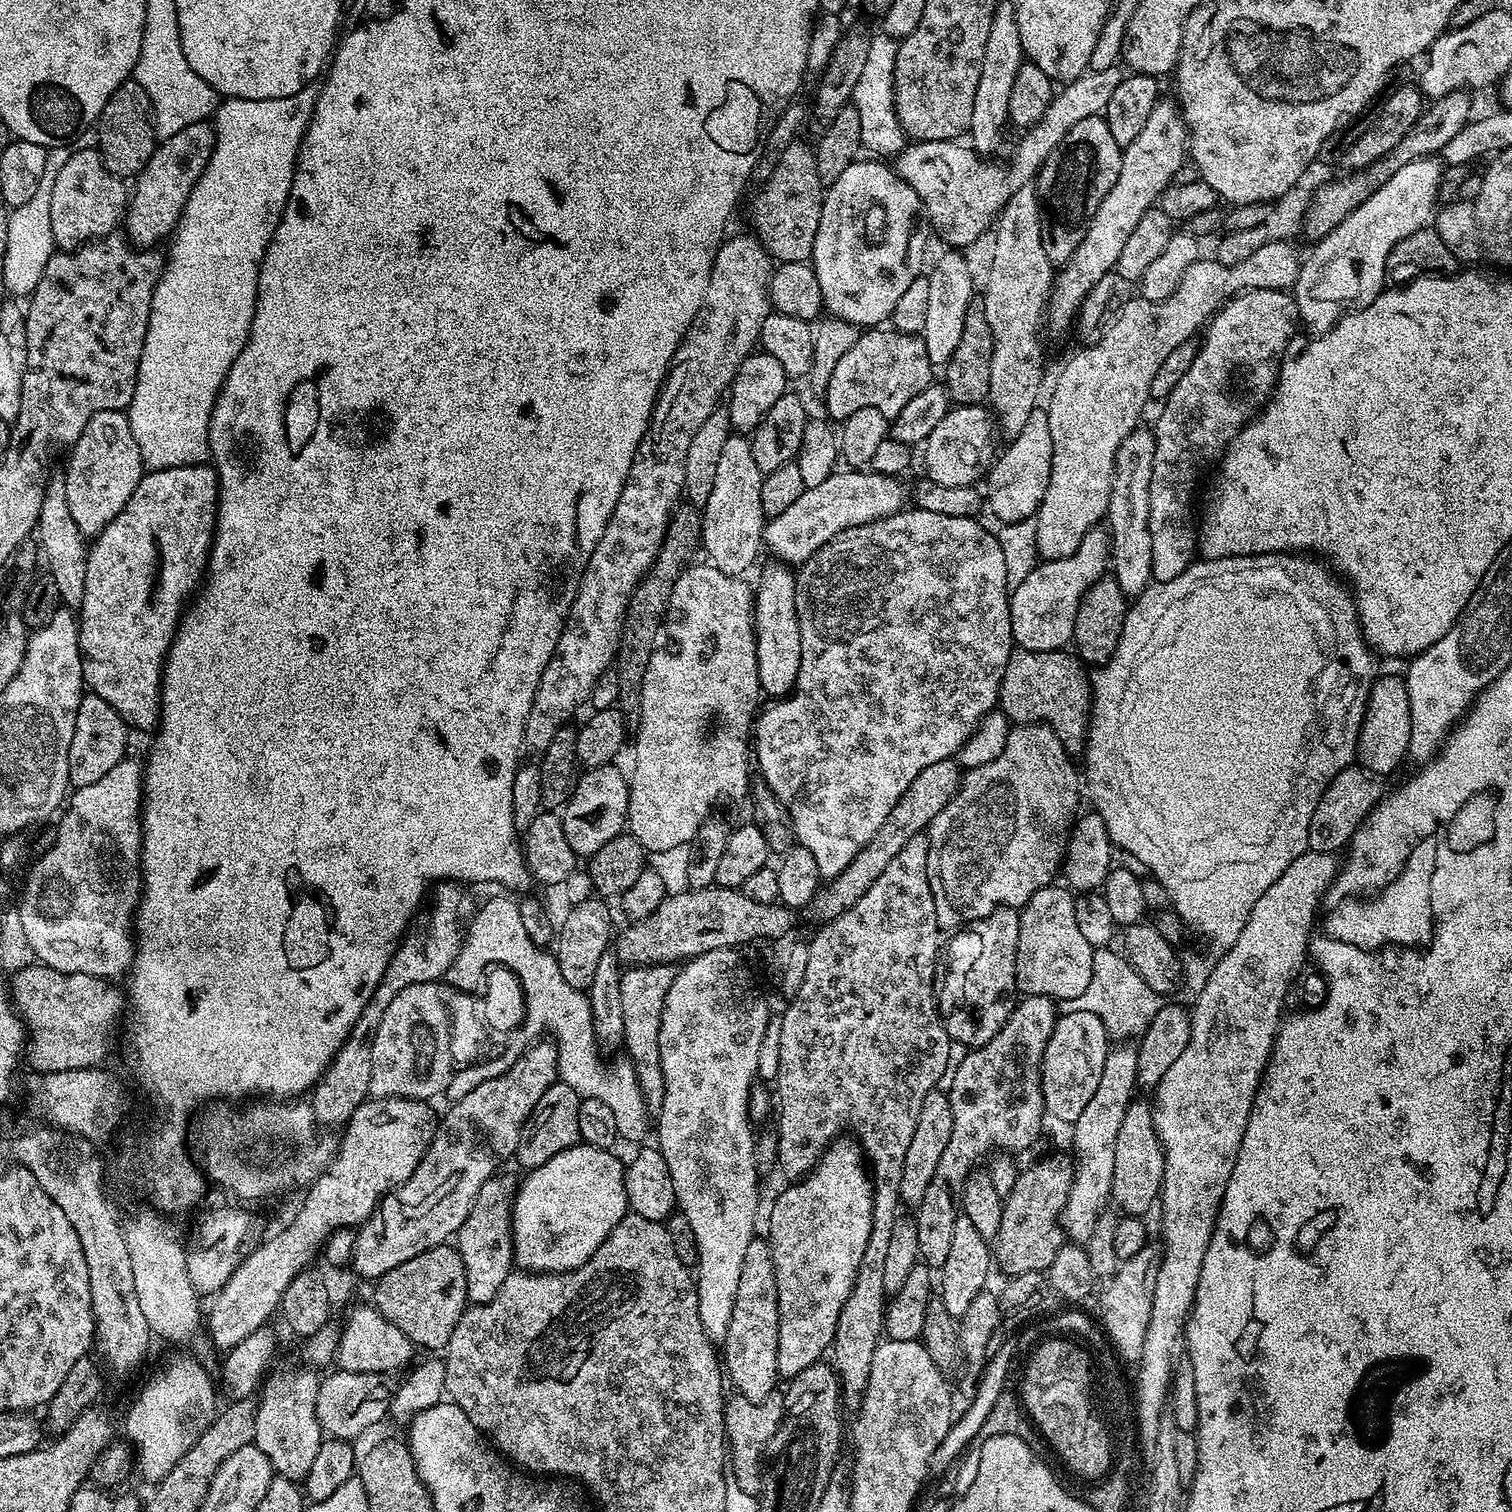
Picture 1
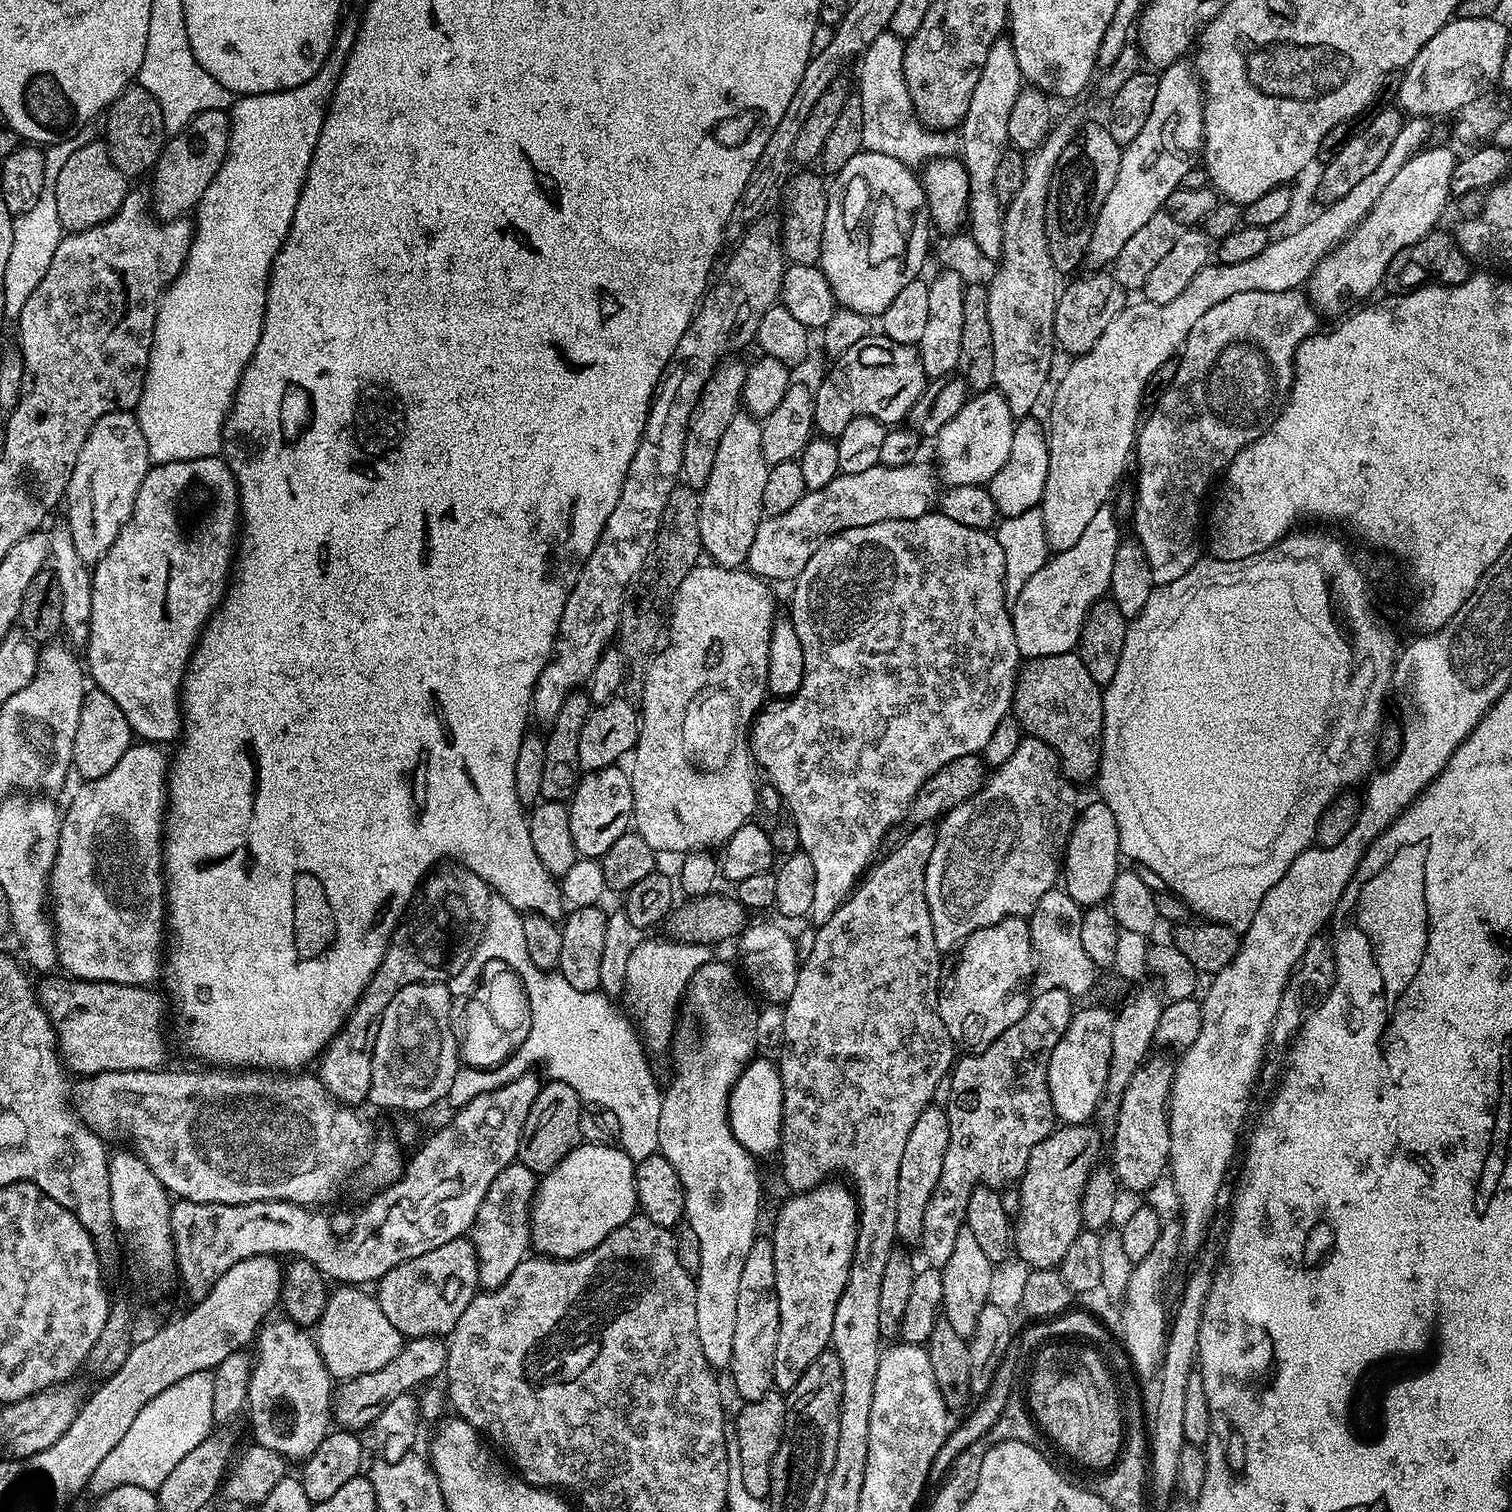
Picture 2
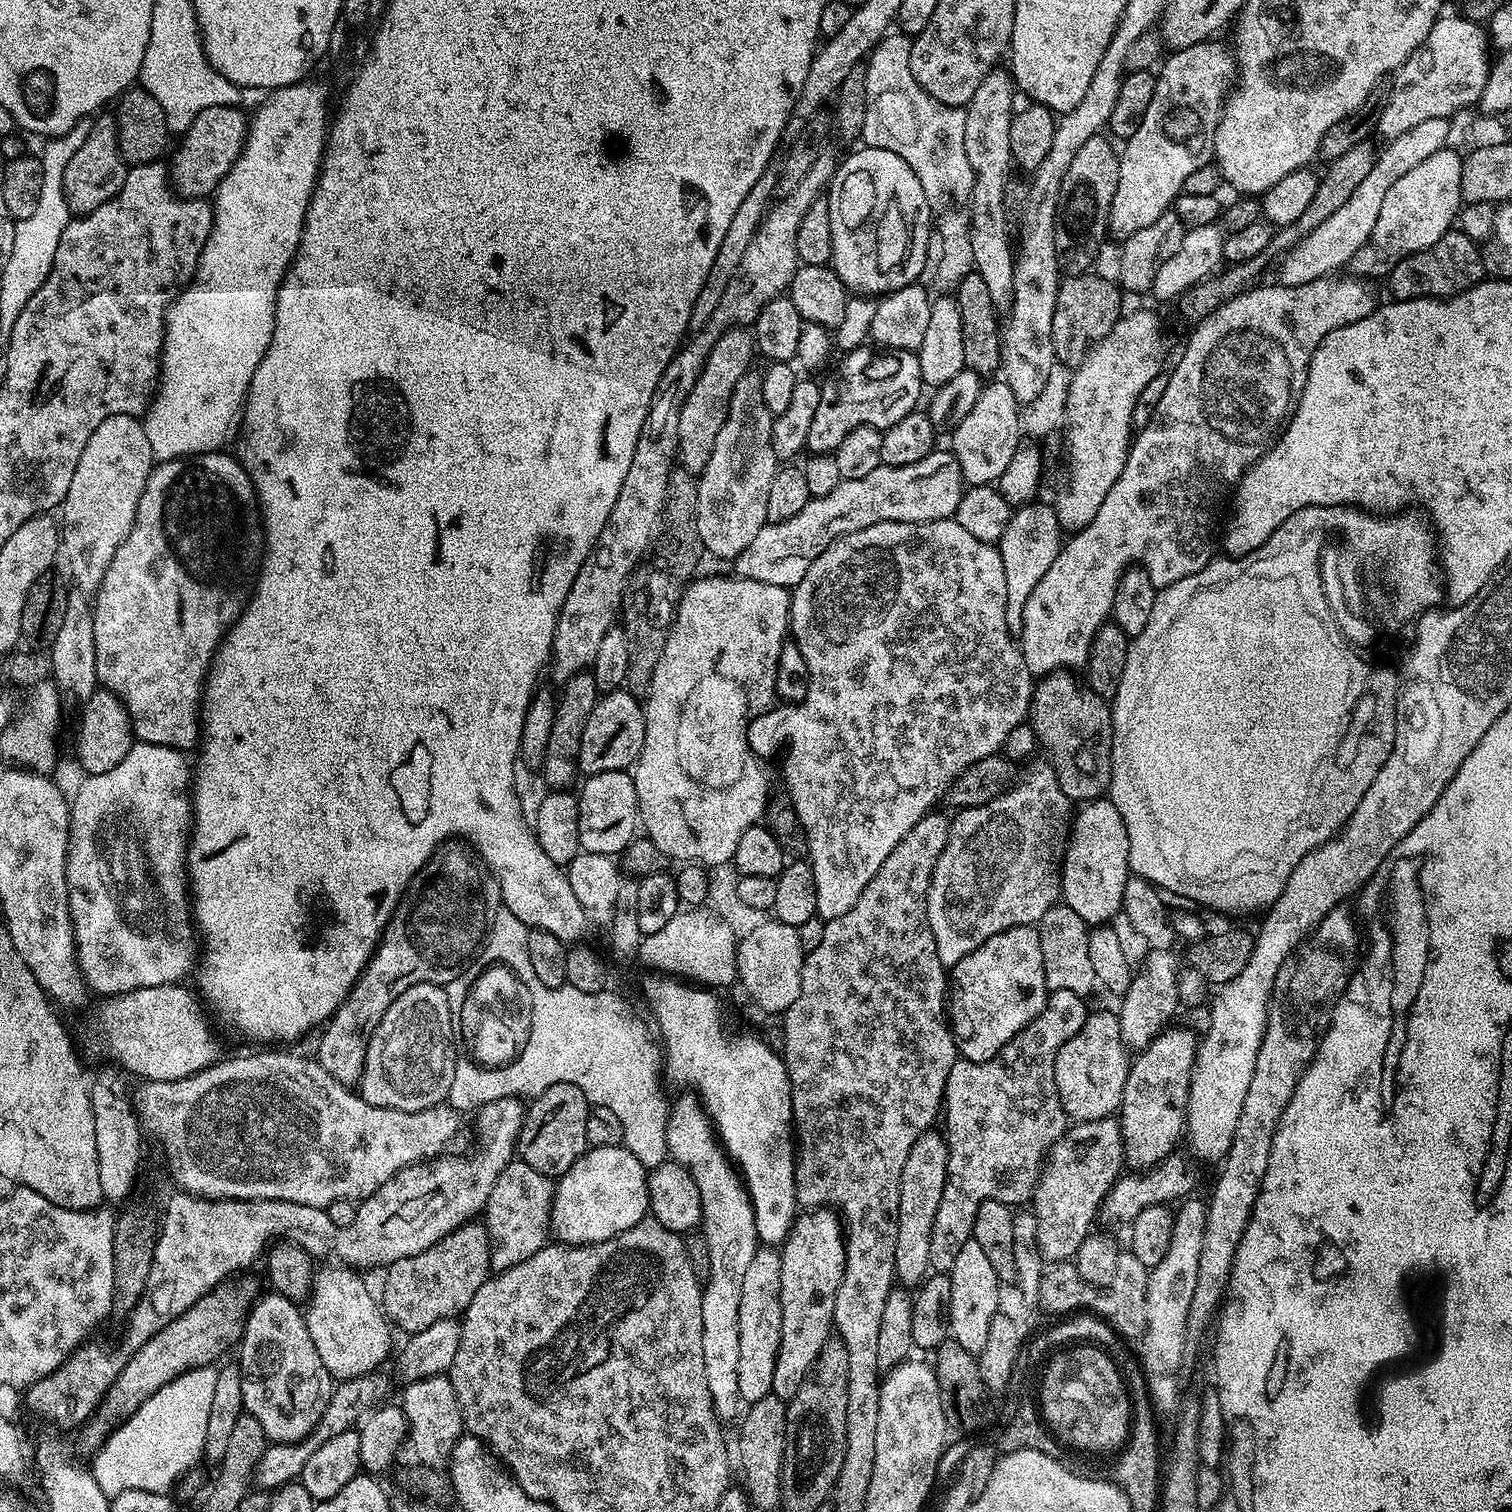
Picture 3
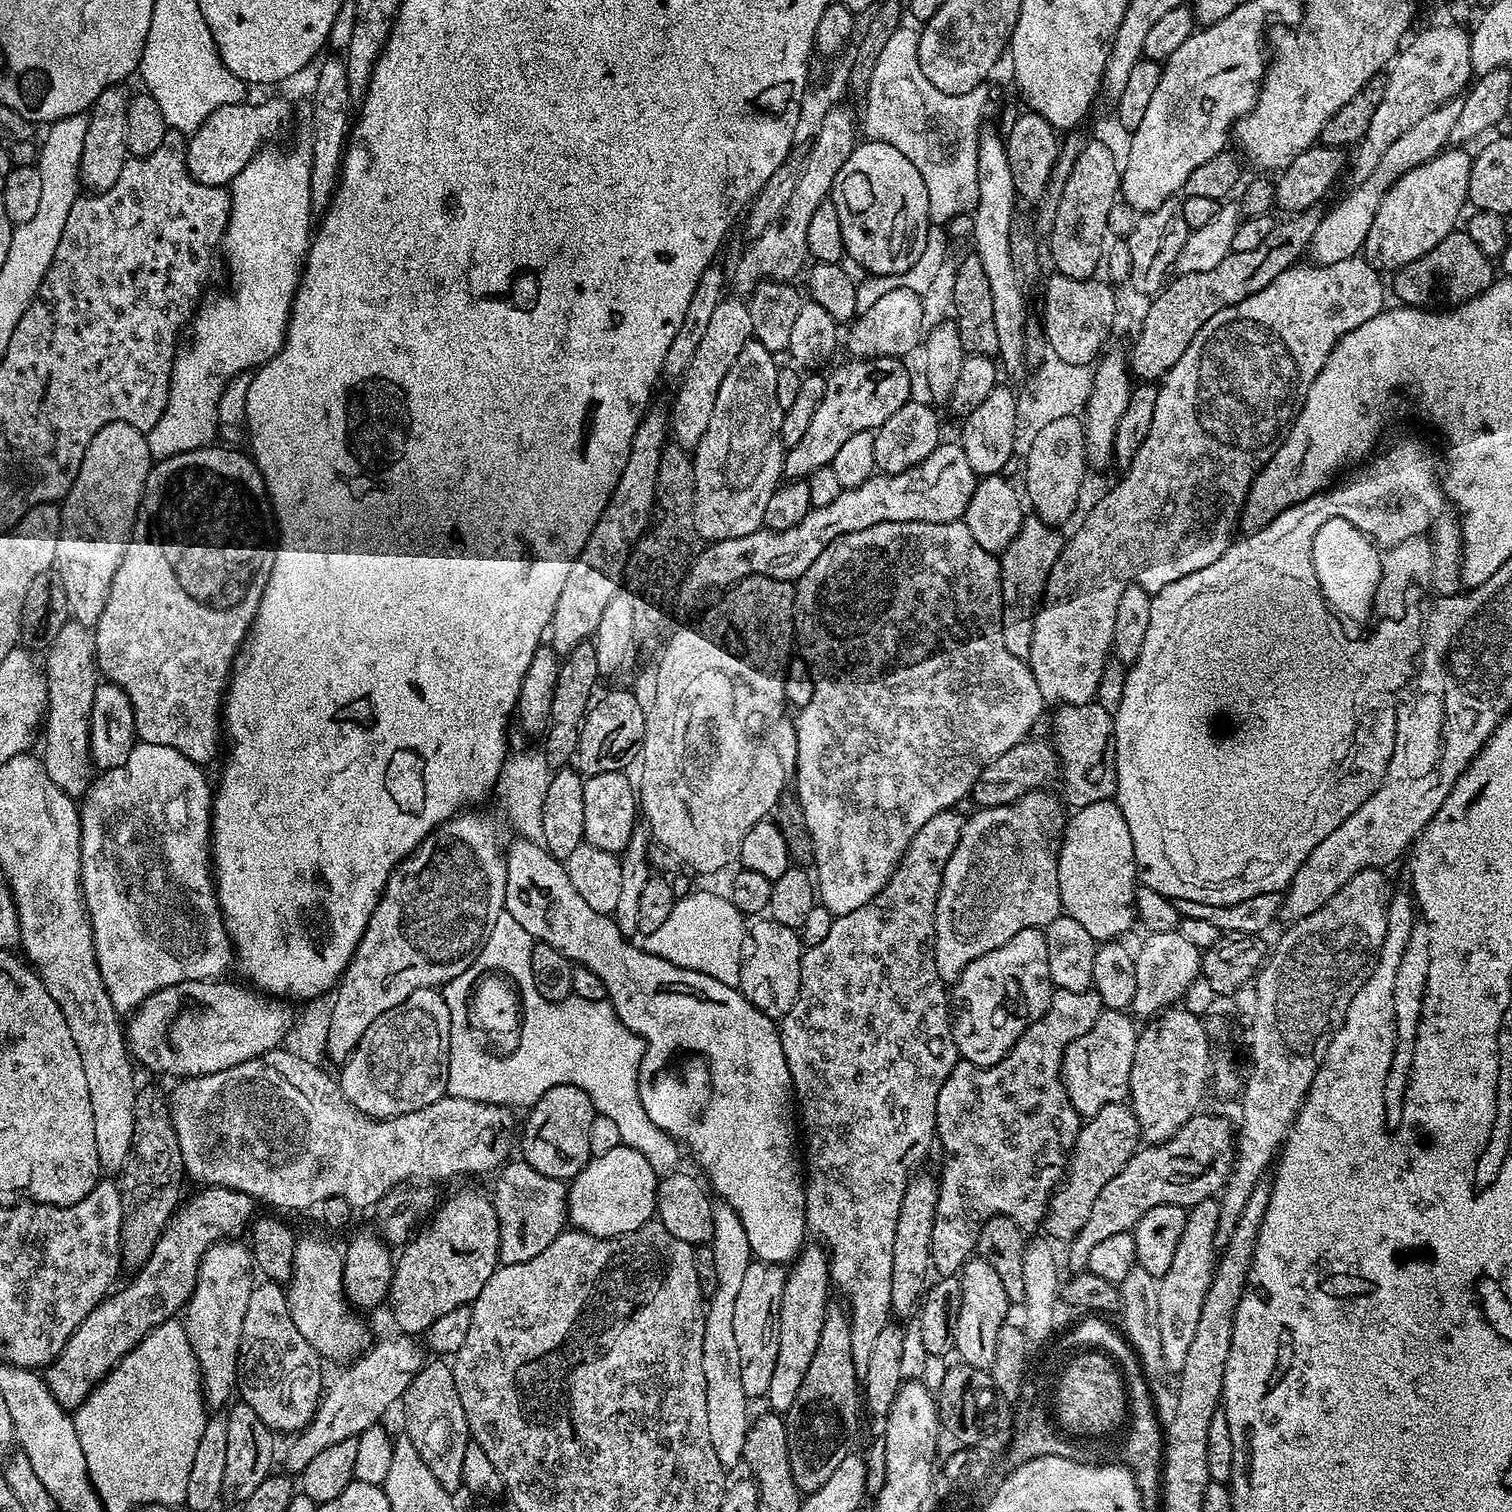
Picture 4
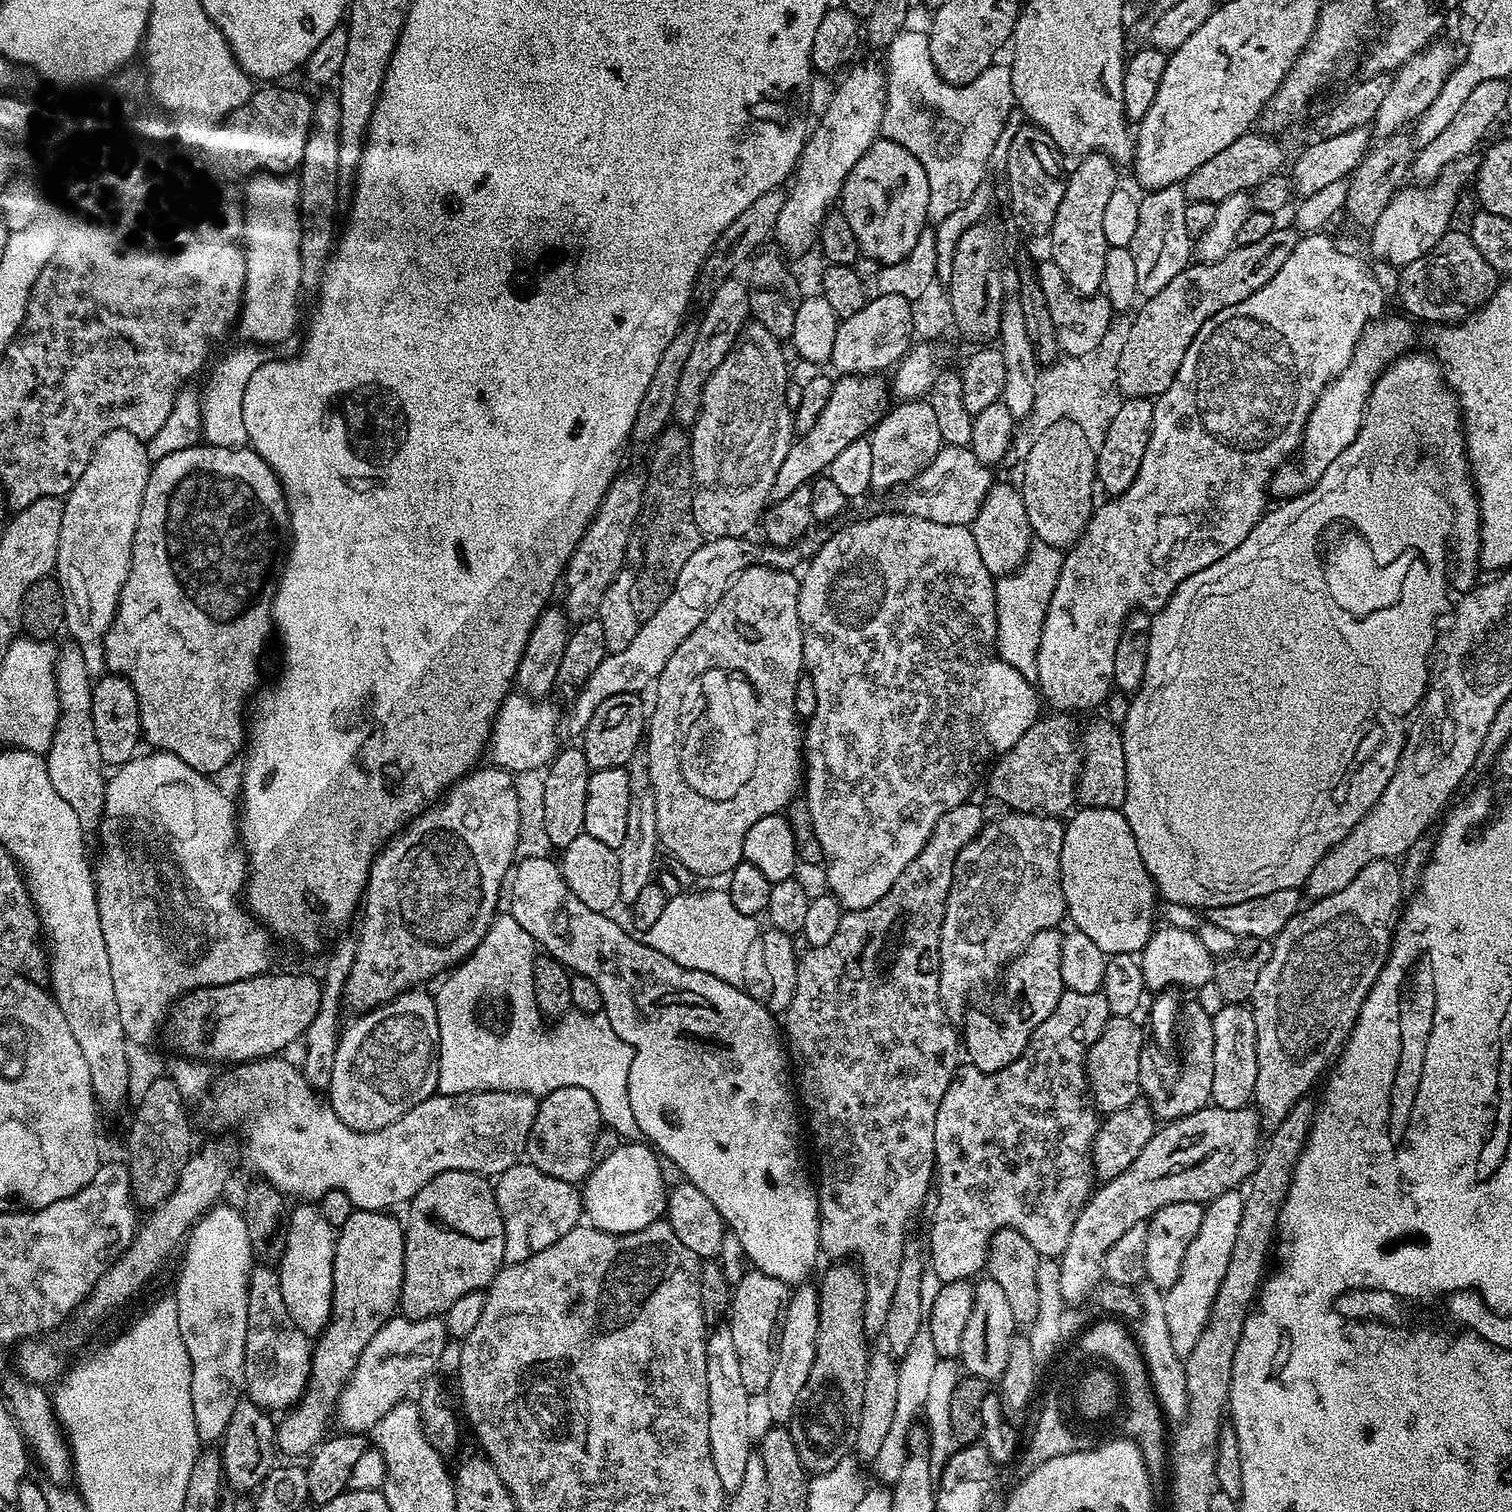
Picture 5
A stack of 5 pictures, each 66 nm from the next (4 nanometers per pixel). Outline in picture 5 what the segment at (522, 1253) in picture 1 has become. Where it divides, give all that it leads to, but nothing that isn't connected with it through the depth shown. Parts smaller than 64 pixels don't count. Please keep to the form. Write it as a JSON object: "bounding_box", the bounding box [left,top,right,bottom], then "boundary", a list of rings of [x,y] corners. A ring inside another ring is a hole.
{"bounding_box":[582,1142,668,1236],"boundary":[[[620,1142],[611,1149],[612,1152],[604,1161],[593,1167],[588,1179],[582,1184],[582,1212],[587,1223],[602,1232],[613,1232],[621,1236],[627,1232],[637,1232],[646,1226],[657,1223],[665,1215],[668,1206],[668,1193],[664,1182],[664,1175],[660,1169],[661,1157],[647,1143]]]}

